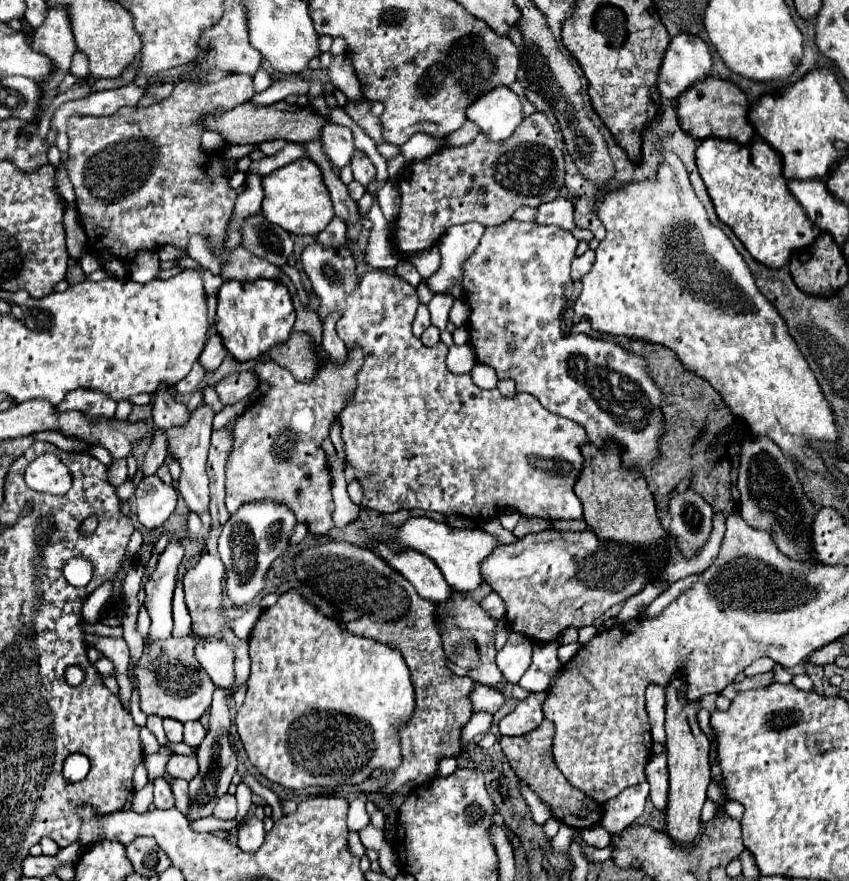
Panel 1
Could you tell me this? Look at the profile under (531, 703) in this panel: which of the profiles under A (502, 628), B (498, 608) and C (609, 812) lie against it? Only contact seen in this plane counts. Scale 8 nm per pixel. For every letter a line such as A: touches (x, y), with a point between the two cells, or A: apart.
A: apart
B: apart
C: apart

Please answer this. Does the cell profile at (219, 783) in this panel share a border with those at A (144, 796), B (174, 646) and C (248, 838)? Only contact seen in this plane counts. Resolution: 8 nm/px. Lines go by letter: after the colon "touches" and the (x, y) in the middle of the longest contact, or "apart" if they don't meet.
A: apart
B: touches (211, 697)
C: apart

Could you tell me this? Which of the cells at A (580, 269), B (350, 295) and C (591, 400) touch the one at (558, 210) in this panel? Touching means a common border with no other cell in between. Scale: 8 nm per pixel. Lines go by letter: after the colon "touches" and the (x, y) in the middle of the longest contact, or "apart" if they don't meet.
A: apart
B: apart
C: touches (551, 225)

